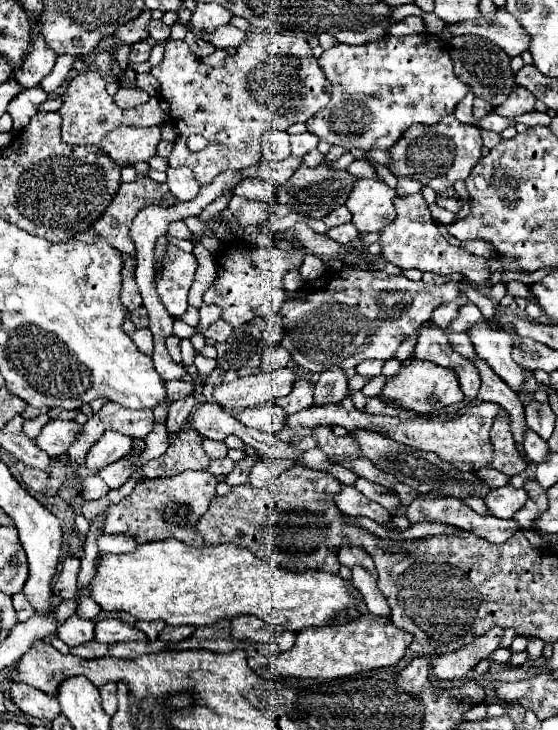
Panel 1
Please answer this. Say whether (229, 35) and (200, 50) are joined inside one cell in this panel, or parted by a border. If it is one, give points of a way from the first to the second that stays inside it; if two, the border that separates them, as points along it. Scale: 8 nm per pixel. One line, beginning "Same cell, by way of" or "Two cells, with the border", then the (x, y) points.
Two cells, with the border (188, 31), (195, 32), (199, 37), (205, 38), (208, 42), (210, 42), (211, 45), (214, 45), (217, 49)

